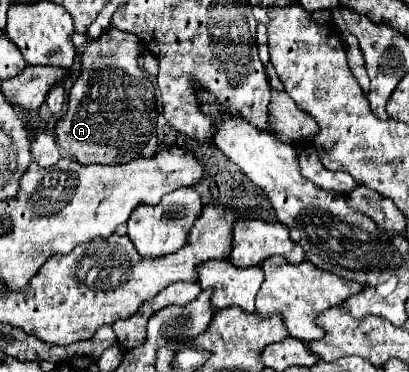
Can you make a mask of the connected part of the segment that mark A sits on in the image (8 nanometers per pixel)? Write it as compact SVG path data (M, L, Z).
M108 28L100 38L96 38L94 42L90 42L90 46L86 46L84 54L82 54L82 66L80 66L80 76L78 80L74 82L72 90L70 90L70 96L68 96L68 112L56 122L56 142L58 146L62 148L62 152L70 158L74 158L76 162L80 164L124 164L124 162L130 162L130 160L136 160L138 156L154 156L156 154L156 148L158 148L158 142L156 142L156 98L154 98L154 86L148 78L148 74L144 70L138 68L136 64L136 58L140 54L140 40L136 34L130 34L130 32L122 32L122 30L114 30L114 28Z

